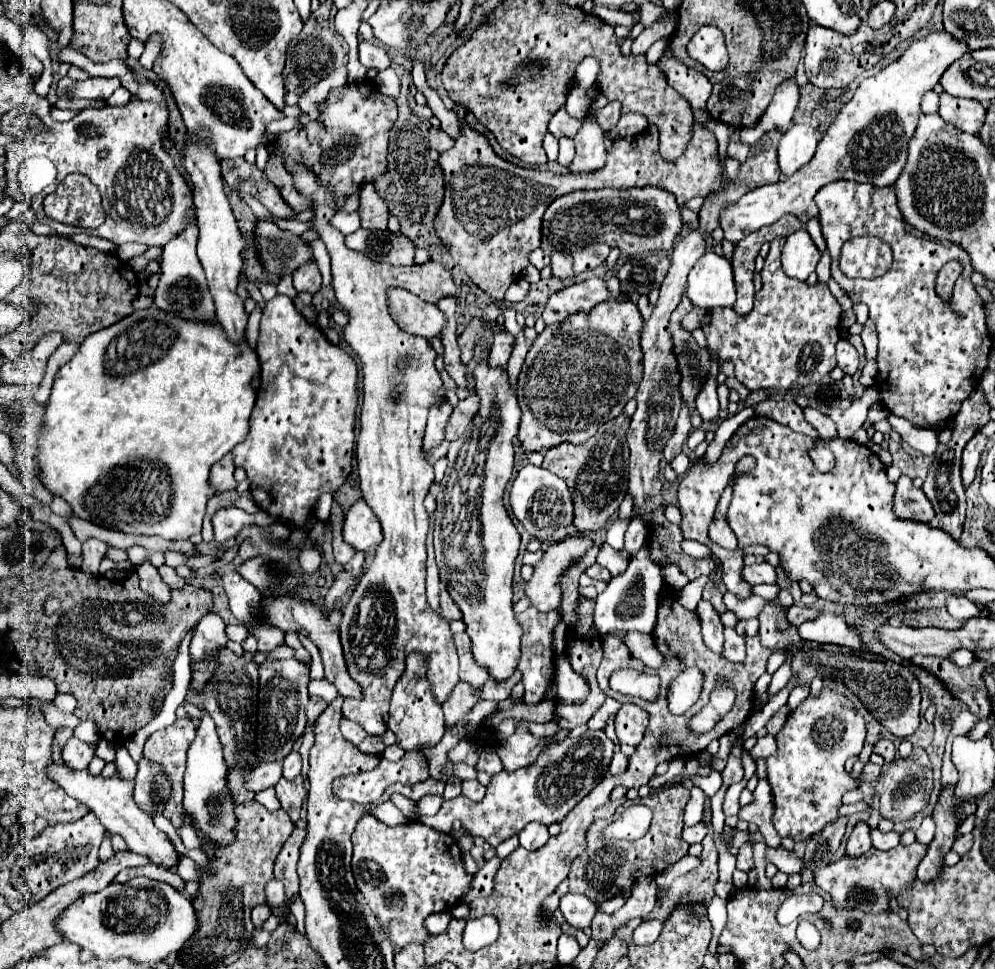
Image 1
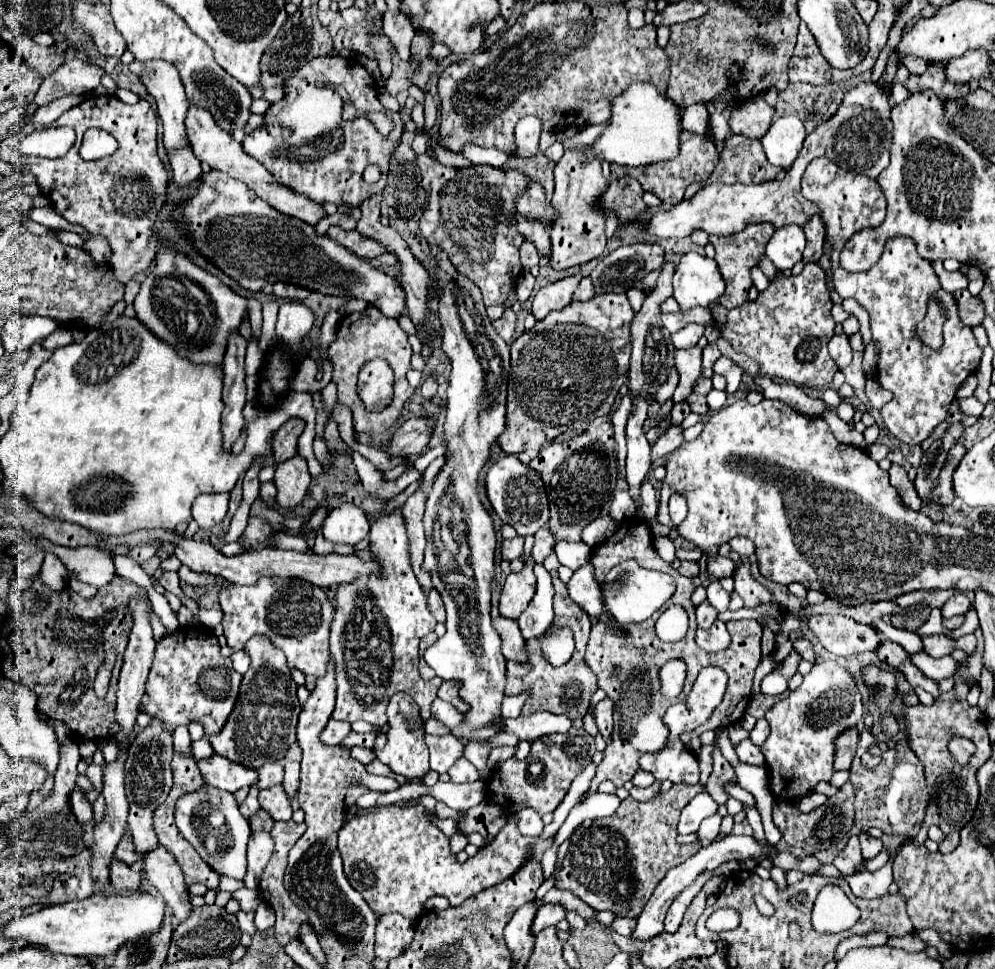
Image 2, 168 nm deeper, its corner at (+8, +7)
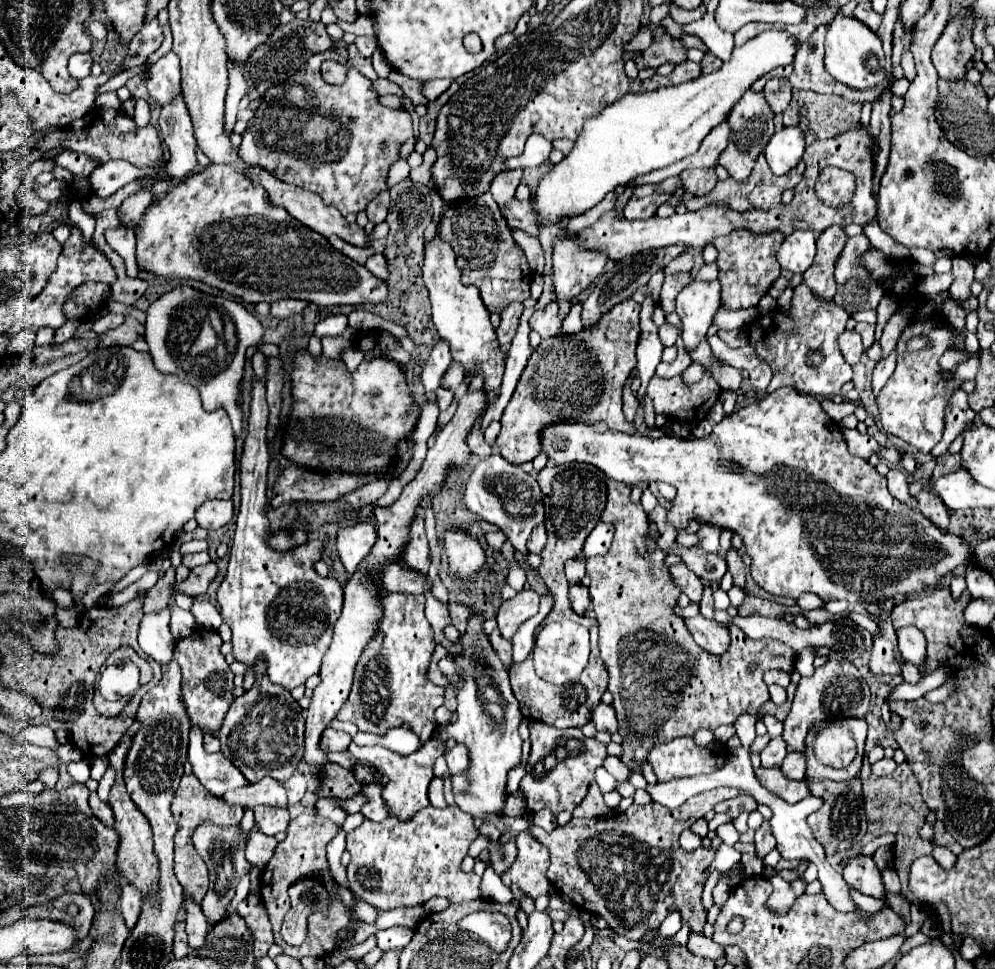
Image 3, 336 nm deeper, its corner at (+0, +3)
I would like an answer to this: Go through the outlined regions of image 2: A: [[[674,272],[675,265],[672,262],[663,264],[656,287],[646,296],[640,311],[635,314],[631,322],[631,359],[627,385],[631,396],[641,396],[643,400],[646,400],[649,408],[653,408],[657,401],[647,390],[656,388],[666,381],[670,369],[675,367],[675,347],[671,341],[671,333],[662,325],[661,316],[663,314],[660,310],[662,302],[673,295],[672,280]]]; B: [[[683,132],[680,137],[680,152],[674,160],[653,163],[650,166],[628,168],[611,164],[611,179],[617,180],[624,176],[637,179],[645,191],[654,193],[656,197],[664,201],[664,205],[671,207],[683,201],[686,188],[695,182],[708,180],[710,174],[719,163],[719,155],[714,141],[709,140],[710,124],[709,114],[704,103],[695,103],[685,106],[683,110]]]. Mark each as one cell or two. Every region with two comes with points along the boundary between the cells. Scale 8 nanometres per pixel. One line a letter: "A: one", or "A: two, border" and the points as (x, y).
A: one
B: two, border (683, 130), (695, 132), (708, 138)

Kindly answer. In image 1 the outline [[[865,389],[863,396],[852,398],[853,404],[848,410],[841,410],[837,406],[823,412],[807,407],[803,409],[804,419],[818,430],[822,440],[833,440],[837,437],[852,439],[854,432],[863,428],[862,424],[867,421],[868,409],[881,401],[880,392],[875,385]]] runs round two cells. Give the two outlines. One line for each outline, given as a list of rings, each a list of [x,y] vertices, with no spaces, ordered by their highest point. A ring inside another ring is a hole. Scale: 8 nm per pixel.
[[[875,385],[865,389],[863,396],[857,399],[852,398],[853,404],[848,410],[841,410],[837,406],[825,411],[825,414],[837,423],[838,437],[852,439],[854,432],[863,428],[862,424],[867,421],[868,409],[881,401],[880,392],[877,391]]]
[[[807,407],[803,409],[803,416],[806,422],[818,430],[820,439],[833,440],[838,437],[837,423],[834,423],[830,416],[816,408]]]

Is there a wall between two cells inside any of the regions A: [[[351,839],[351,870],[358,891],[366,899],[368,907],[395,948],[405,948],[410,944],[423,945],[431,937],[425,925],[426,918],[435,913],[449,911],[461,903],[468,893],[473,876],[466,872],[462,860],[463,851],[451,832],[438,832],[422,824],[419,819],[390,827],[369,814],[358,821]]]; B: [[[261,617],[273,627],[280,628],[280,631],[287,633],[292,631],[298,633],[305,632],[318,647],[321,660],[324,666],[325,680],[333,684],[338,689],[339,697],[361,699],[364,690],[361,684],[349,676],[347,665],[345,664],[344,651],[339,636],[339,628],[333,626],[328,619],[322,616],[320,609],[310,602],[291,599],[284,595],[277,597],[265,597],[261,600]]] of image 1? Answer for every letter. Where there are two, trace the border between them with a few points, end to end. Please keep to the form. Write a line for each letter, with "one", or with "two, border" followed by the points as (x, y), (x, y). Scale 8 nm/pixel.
A: one
B: one

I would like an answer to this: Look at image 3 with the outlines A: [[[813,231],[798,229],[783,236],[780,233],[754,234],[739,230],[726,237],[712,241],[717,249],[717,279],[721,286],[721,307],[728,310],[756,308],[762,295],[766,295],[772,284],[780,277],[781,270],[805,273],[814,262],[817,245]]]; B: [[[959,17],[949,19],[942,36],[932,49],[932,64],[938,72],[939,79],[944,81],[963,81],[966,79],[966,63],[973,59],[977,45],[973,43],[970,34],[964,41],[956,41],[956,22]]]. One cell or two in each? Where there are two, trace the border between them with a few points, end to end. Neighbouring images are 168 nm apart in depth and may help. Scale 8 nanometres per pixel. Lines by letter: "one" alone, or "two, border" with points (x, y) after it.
A: two, border (785, 236), (775, 252), (775, 258), (781, 269)
B: one

